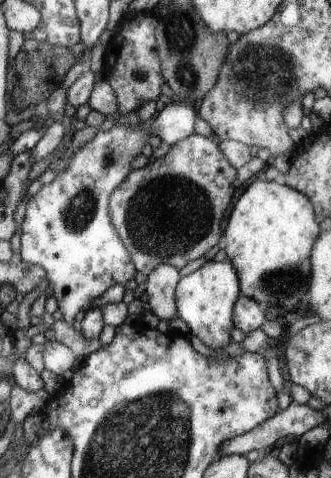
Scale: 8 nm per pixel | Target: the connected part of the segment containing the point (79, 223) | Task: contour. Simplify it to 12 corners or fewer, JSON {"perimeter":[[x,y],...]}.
{"perimeter":[[164,102],[99,131],[31,196],[19,259],[69,326],[138,272],[109,200],[155,138],[193,134]]}

